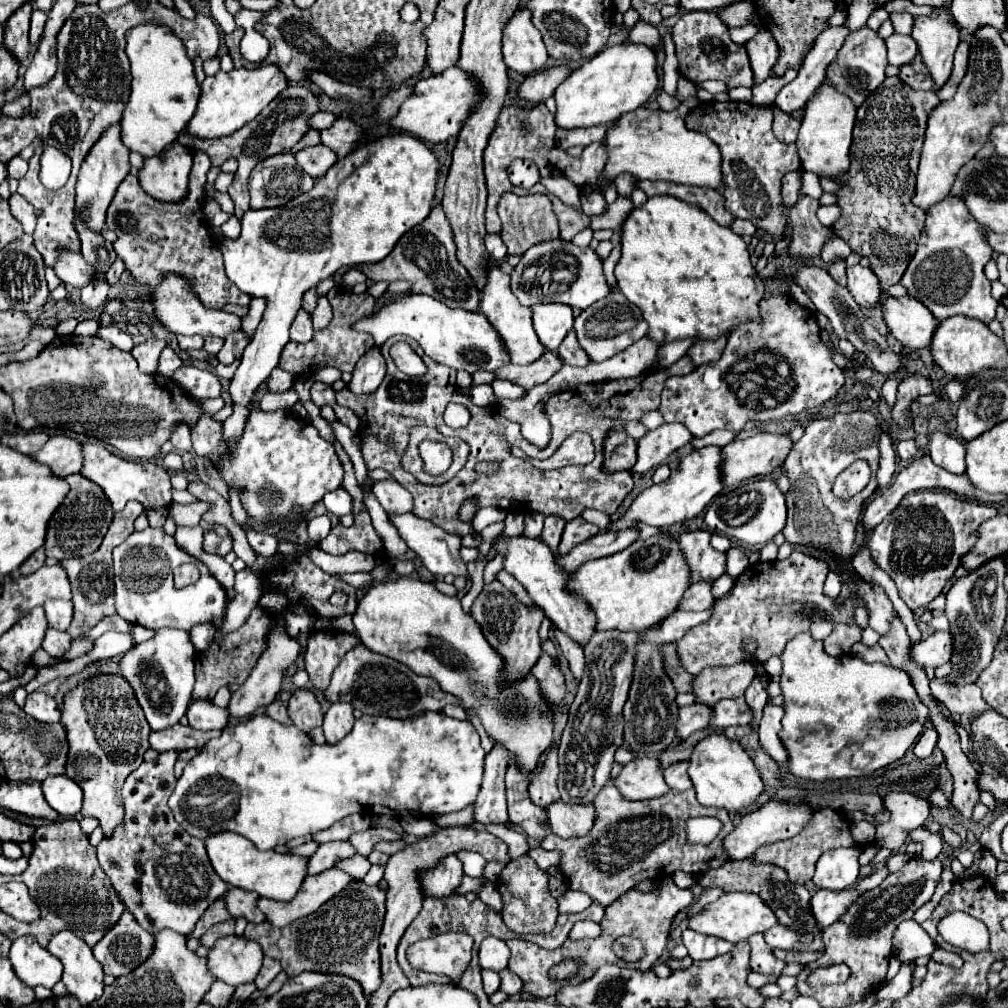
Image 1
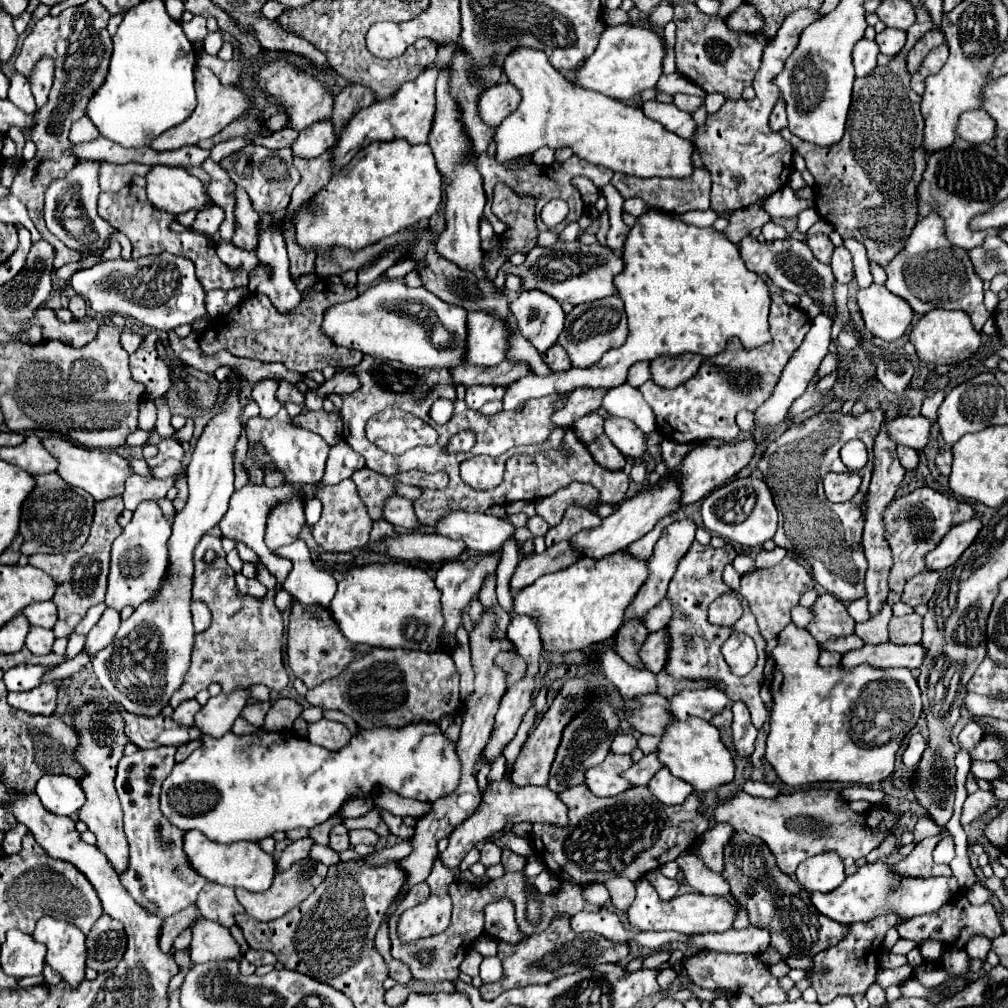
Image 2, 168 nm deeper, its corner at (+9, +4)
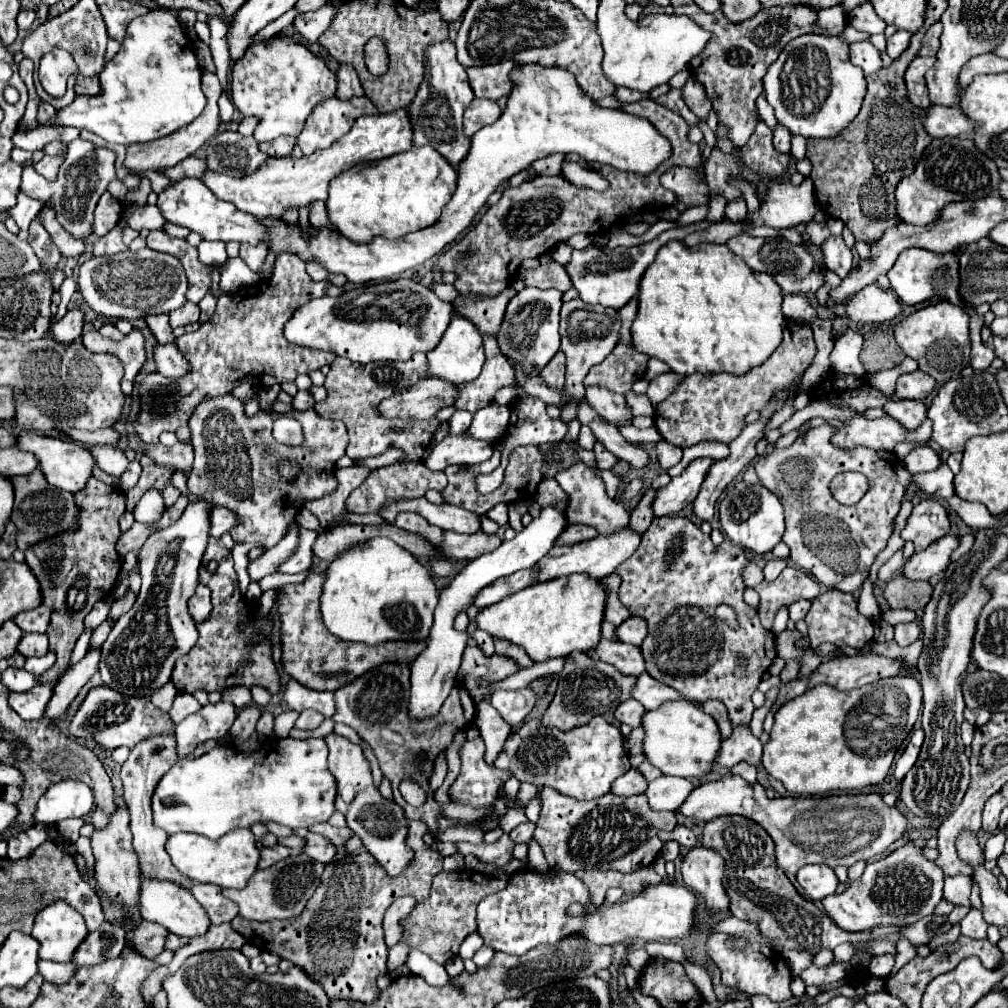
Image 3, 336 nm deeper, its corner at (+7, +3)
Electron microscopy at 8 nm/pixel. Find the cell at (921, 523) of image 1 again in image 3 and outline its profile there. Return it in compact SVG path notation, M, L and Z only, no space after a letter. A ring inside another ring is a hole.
M923 499L919 505L913 507L901 537L915 545L915 551L927 549L933 541L941 539L949 533L949 515L943 505L935 499Z

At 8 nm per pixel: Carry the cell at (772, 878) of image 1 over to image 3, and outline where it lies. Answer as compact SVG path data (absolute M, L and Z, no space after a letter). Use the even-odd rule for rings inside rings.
M721 815L705 823L703 847L717 851L725 859L725 875L723 875L723 887L727 895L731 897L731 913L739 919L755 921L763 935L773 939L779 949L797 949L797 951L809 951L817 953L821 949L835 949L841 943L859 943L867 941L885 933L901 931L905 939L909 939L915 945L931 943L937 935L943 935L951 929L949 923L939 927L937 931L929 931L925 921L917 921L909 927L891 927L891 929L871 929L871 933L847 933L839 929L825 911L821 911L811 901L803 899L797 889L791 885L787 875L777 867L775 859L775 845L773 839L767 835L767 831L757 825L755 821L741 817L741 815Z

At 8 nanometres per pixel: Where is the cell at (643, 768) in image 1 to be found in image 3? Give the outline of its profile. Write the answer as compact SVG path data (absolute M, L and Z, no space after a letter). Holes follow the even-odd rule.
M599 715L571 731L547 727L541 719L529 719L507 737L495 759L495 767L511 771L521 783L533 783L537 787L549 785L575 799L597 799L609 793L611 783L631 769L621 731Z

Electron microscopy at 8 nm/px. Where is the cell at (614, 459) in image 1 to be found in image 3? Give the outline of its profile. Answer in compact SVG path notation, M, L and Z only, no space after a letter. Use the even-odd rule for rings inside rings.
M595 443L595 447L593 447L593 453L595 453L595 459L597 459L597 469L611 469L611 465L615 465L615 455L613 453L609 453L605 447L603 447L603 443Z

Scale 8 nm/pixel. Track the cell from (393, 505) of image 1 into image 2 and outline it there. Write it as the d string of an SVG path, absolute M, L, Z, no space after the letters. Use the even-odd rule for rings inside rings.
M389 496L383 506L383 518L397 528L417 528L417 518L413 512L413 502L403 496Z

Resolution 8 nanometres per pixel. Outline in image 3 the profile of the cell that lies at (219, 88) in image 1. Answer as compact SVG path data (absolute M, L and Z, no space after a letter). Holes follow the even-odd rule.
M203 73L203 93L207 97L207 105L205 105L203 113L195 121L191 121L191 125L185 125L183 129L177 129L175 133L161 137L159 141L151 141L147 145L127 145L127 157L123 161L123 167L127 167L135 175L141 175L143 171L149 171L149 169L161 171L161 169L177 165L181 159L193 155L199 147L203 147L207 143L207 139L211 139L221 125L219 107L217 107L217 99L221 97L221 83L215 73Z

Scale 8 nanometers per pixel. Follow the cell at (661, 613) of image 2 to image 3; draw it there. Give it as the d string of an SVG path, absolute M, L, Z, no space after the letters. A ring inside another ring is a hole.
M629 617L627 621L623 621L617 631L617 641L623 641L623 643L629 643L629 645L641 645L643 643L643 637L647 635L647 627L645 627L645 621L641 617Z

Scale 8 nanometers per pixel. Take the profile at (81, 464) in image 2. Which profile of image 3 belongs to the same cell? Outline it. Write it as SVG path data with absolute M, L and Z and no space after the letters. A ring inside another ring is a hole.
M19 431L17 435L17 447L21 451L31 451L35 455L35 459L39 461L39 467L47 479L47 483L51 487L75 493L79 489L85 487L91 469L97 465L95 459L91 457L91 453L87 449L83 449L81 443L77 441L65 441L59 437L47 437L47 435L39 435L35 431Z

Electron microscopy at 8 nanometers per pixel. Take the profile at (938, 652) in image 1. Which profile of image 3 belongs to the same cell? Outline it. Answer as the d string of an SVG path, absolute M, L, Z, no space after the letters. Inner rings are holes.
M857 653L853 657L837 657L823 661L809 677L809 689L815 685L831 685L839 691L851 691L885 677L895 677L903 665L871 653Z

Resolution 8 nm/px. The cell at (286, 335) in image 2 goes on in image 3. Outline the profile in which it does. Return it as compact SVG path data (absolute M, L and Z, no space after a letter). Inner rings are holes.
M279 255L275 261L275 273L271 279L259 281L251 289L225 293L219 289L219 269L209 267L211 293L217 299L217 309L211 321L203 323L195 333L185 333L177 339L179 351L191 365L191 373L179 379L167 379L161 373L149 373L137 385L139 391L139 415L135 419L135 433L147 441L157 443L163 431L177 431L179 425L187 425L195 407L205 397L227 395L243 377L255 377L265 385L273 381L277 385L295 381L299 373L311 373L323 365L331 365L333 353L307 349L289 343L283 337L283 325L291 319L295 309L317 297L337 297L343 293L327 281L315 283L305 271L305 263L291 255Z

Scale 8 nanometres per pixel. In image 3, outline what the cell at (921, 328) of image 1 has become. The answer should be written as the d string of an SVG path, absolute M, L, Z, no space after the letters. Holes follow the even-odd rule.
M873 283L851 295L845 311L855 323L881 323L901 315L901 303L891 289L881 289Z

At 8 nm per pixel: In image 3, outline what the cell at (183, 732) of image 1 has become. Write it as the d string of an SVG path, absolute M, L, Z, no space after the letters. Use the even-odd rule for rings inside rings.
M105 685L91 687L83 703L79 705L77 713L73 715L69 723L69 737L85 739L85 741L97 741L105 749L117 749L121 745L135 747L143 737L153 737L159 733L165 733L173 729L173 723L169 721L169 715L159 711L149 699L145 697L125 697L117 693L115 689L109 689Z

